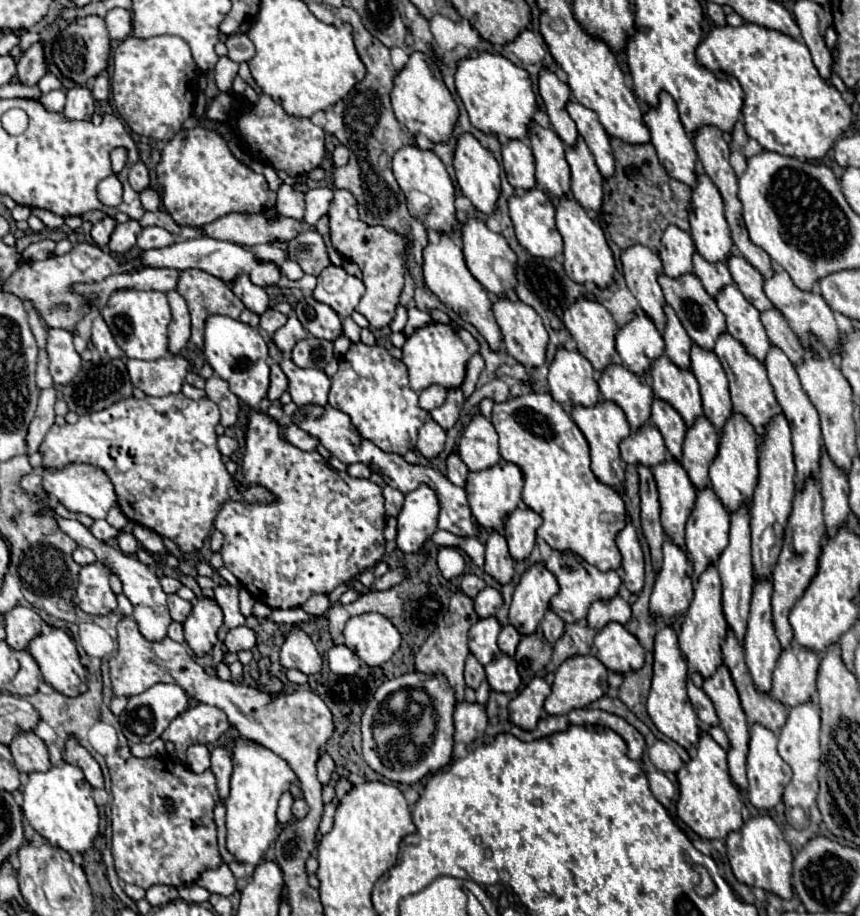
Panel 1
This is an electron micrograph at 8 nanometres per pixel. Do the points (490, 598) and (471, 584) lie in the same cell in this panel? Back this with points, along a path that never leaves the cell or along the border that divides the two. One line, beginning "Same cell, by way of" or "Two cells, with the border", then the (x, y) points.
Two cells, with the border (473, 600), (478, 596), (478, 593), (482, 592), (489, 584)

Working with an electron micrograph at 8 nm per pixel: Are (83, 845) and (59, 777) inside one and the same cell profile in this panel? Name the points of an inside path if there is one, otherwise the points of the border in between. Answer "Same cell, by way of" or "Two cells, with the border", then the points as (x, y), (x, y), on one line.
Same cell, by way of (74, 811)

